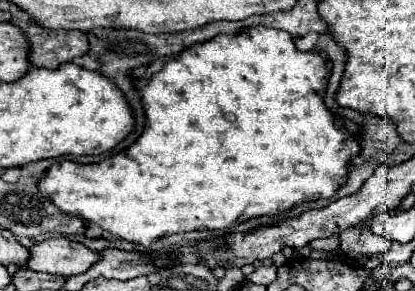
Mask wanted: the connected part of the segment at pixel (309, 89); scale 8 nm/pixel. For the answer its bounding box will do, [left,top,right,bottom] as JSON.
[39,27,361,245]

